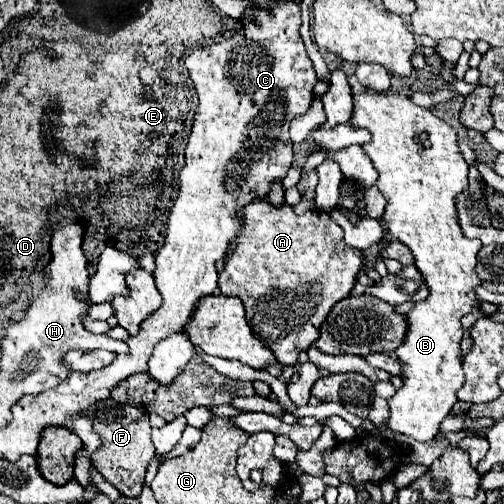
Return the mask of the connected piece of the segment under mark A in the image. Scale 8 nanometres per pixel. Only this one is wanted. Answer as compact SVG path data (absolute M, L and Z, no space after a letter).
M255 200L253 204L249 204L249 208L245 208L243 212L243 234L237 238L237 248L235 252L231 254L231 258L227 260L225 264L225 270L219 274L219 288L221 288L221 294L225 296L237 296L243 300L245 304L245 312L247 312L247 322L253 330L253 334L267 346L271 348L271 352L275 354L277 362L281 366L293 366L299 358L299 352L307 350L315 340L317 340L317 332L319 332L319 326L323 324L325 316L329 314L329 308L333 308L333 304L337 300L343 300L345 296L349 296L349 292L353 290L353 284L355 284L355 278L357 274L361 272L361 266L363 266L363 260L361 260L361 252L359 250L351 250L345 246L343 242L343 230L327 216L327 212L321 212L321 210L311 210L307 212L305 216L297 216L293 212L293 208L289 204L283 204L281 208L273 208L269 204L269 200Z

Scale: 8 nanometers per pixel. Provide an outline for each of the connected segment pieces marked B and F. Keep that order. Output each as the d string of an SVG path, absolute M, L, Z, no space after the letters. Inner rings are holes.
M349 76L349 84L353 92L353 116L349 122L371 132L371 140L363 144L363 150L379 172L377 188L387 200L383 216L389 232L413 252L415 268L429 288L427 300L417 302L405 314L407 334L395 350L395 358L403 364L403 386L389 398L389 422L375 426L373 432L395 430L427 442L437 436L441 420L457 402L455 392L465 382L461 368L461 318L477 304L473 290L481 284L475 272L481 242L463 236L455 210L455 196L467 188L469 164L459 150L455 130L429 108L413 104L407 94L369 90L357 76ZM423 132L429 134L431 148L423 148L415 140Z
M113 398L95 404L93 430L101 436L101 446L93 452L93 466L103 474L103 478L115 486L125 496L139 496L145 480L145 470L155 456L151 442L151 426L145 410L131 404L119 404Z

